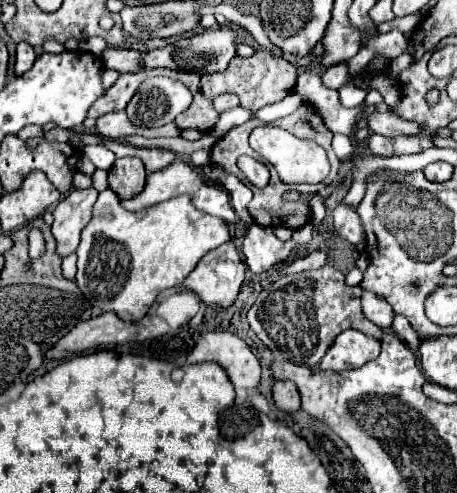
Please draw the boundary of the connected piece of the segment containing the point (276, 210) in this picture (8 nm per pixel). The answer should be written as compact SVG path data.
M266 164L270 170L270 182L266 188L254 188L252 198L252 218L260 226L278 226L284 224L290 216L294 216L294 228L304 226L310 220L310 208L302 201L287 202L282 198L284 192L295 190L299 193L316 193L323 187L321 184L286 184L279 178L271 164Z

